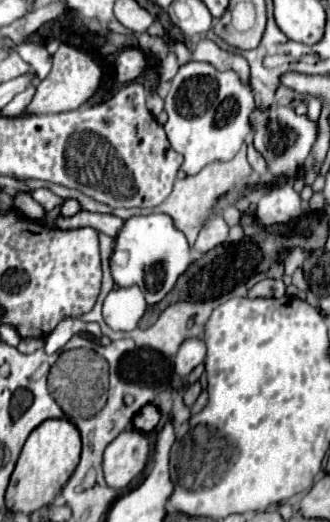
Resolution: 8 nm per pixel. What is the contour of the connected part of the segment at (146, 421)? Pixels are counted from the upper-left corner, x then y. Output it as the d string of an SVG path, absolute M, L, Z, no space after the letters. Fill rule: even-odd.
M149 403L149 405L145 405L145 407L143 407L135 417L133 417L131 425L133 425L133 429L135 429L135 431L141 431L141 433L149 435L149 433L157 427L159 419L161 419L161 415L159 415L157 407Z

